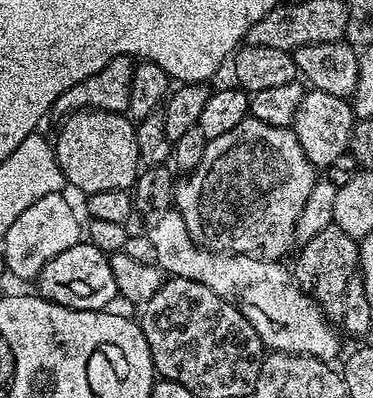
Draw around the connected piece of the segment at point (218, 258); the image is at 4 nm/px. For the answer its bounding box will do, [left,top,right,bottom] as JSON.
[146,208,341,364]

